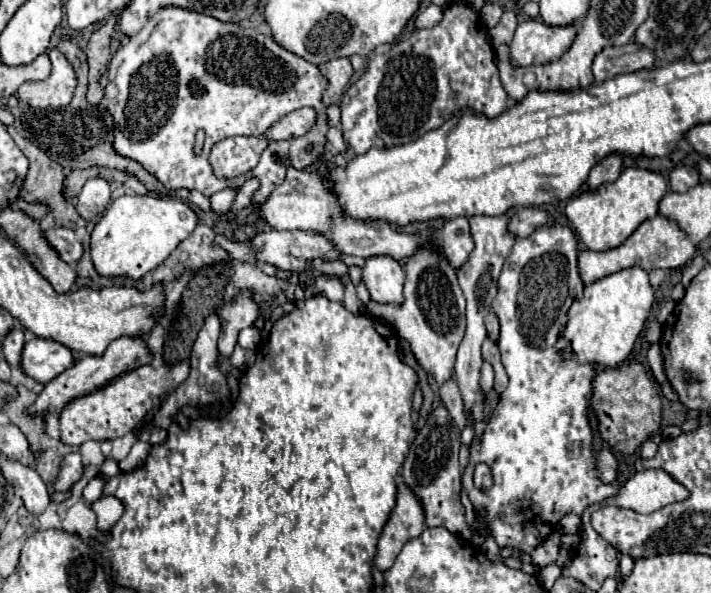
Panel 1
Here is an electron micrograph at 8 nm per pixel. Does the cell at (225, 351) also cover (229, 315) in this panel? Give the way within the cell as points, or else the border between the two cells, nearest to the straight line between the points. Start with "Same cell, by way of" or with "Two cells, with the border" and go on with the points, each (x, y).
Same cell, by way of (232, 325)

